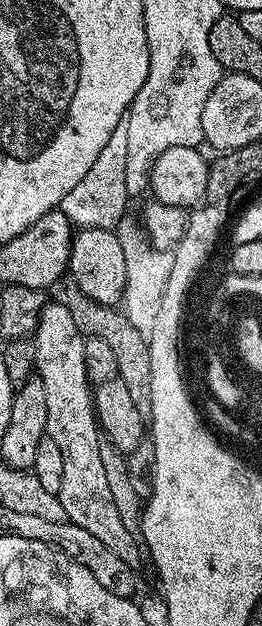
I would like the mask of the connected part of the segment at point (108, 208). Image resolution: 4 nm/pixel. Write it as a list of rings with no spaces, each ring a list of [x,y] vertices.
[[[123,115],[118,121],[117,128],[110,133],[110,138],[106,141],[105,148],[98,153],[98,158],[91,165],[86,176],[82,177],[78,184],[66,193],[59,205],[59,210],[67,216],[70,223],[80,229],[106,228],[115,230],[121,219],[127,214],[126,203],[130,201],[128,190],[126,189],[126,158],[127,158],[127,138],[129,136],[130,119]]]

